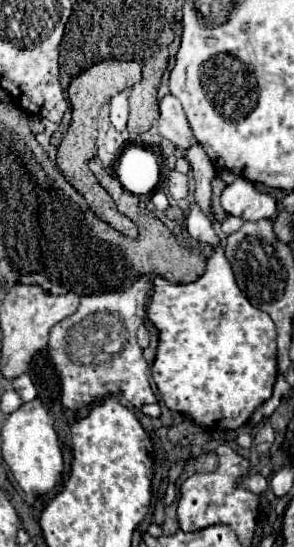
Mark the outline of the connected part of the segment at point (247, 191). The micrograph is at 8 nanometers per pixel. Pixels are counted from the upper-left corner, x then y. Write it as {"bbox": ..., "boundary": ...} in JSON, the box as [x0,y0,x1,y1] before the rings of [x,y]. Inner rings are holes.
{"bbox":[221,180,277,222],"boundary":[[[235,180],[225,188],[221,194],[221,206],[225,212],[239,216],[245,222],[277,216],[277,202],[247,180]]]}

